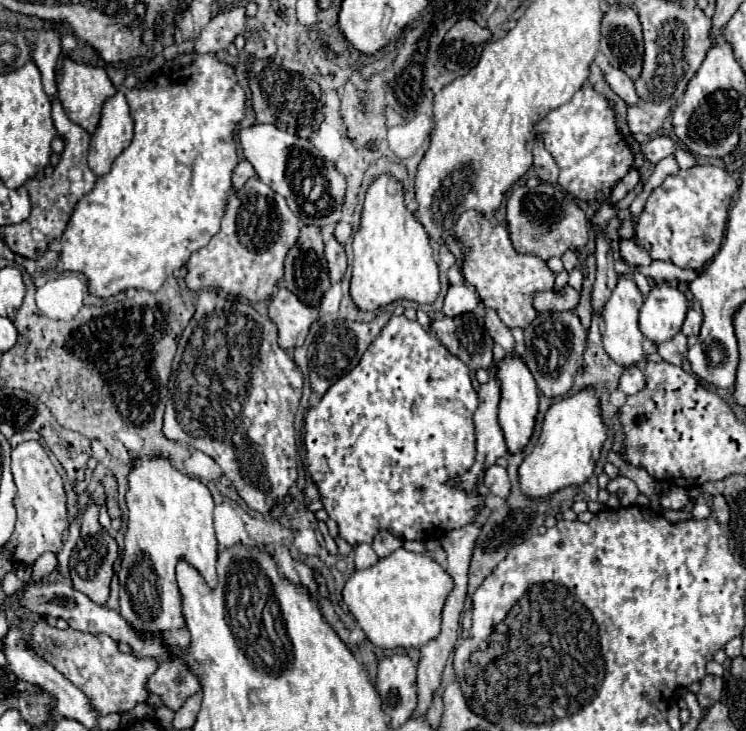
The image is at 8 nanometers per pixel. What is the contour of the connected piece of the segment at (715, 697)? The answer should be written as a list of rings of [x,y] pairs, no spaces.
[[[707,675],[707,677],[701,681],[701,691],[697,693],[697,701],[699,701],[701,709],[709,709],[715,701],[719,701],[721,691],[723,691],[723,681],[721,681],[721,677]]]

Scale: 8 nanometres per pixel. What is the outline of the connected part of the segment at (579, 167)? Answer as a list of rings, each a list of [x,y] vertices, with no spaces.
[[[585,83],[569,103],[553,109],[543,117],[533,133],[543,139],[547,151],[555,157],[561,173],[559,185],[579,201],[603,201],[609,197],[611,187],[633,165],[633,151],[621,137],[615,125],[611,103]]]

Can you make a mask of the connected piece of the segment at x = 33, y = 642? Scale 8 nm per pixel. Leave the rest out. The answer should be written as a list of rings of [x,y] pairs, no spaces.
[[[35,619],[31,629],[29,647],[47,663],[51,663],[65,679],[69,679],[75,687],[79,687],[99,715],[109,713],[125,713],[133,709],[137,703],[147,699],[147,677],[153,675],[159,667],[153,659],[137,659],[135,655],[125,655],[117,649],[117,643],[107,635],[83,633],[77,629],[59,631],[51,627],[47,619]]]

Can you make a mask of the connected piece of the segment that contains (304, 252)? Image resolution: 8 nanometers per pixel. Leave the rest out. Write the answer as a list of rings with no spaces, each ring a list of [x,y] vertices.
[[[315,225],[301,227],[299,243],[295,243],[295,247],[289,249],[287,259],[285,259],[285,275],[279,281],[279,285],[283,285],[289,291],[293,291],[301,301],[305,301],[309,305],[319,305],[319,301],[323,299],[323,295],[331,287],[329,271],[327,271],[327,259],[323,255],[323,247],[325,247],[323,245],[323,233],[321,233],[319,227],[315,227]]]

